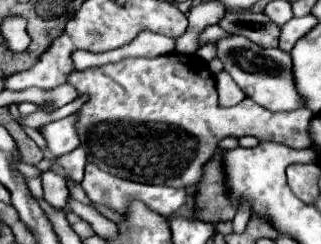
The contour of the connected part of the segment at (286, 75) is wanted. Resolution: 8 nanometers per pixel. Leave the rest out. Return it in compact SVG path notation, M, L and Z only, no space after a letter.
M230 34L226 38L216 40L216 58L224 64L224 70L232 76L232 80L244 90L248 98L264 108L278 110L294 110L302 106L300 96L294 88L292 78L292 60L290 58L264 58L264 48L250 42L244 36Z

